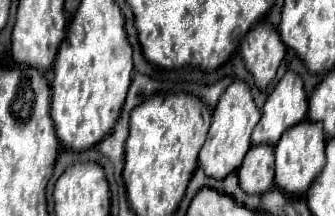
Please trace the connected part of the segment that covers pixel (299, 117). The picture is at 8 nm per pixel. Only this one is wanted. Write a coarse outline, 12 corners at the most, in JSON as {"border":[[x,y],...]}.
{"border":[[286,72],[262,108],[252,144],[278,144],[302,122],[302,78]]}

